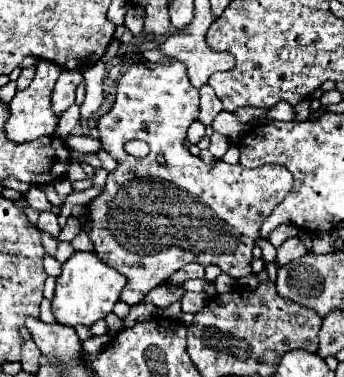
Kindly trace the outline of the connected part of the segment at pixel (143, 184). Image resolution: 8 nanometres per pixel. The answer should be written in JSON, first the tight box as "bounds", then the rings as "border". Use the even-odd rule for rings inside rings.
{"bounds":[88,61,292,305],"border":[[[136,61],[118,81],[118,95],[114,107],[98,119],[100,141],[104,149],[118,161],[118,169],[108,175],[104,193],[88,205],[88,219],[92,221],[92,231],[88,233],[96,255],[116,271],[120,271],[128,283],[120,299],[128,305],[136,305],[146,297],[148,291],[166,283],[172,273],[182,265],[200,263],[204,267],[218,265],[226,275],[240,279],[252,273],[252,247],[260,237],[260,227],[272,209],[290,191],[292,177],[290,171],[280,165],[264,165],[260,169],[246,169],[240,163],[228,165],[216,161],[216,165],[206,165],[200,157],[190,155],[184,147],[186,129],[198,119],[198,89],[190,85],[186,77],[186,67],[180,61],[170,63],[148,63]],[[128,139],[142,139],[148,143],[150,153],[144,159],[130,157],[124,151]]]}

